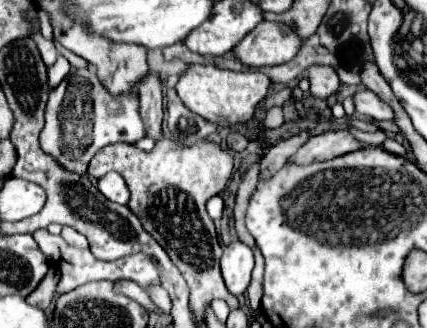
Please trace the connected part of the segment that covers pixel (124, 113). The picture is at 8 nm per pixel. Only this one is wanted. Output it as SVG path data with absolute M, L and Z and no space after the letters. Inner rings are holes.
M79 68L71 70L71 74L49 94L45 128L41 132L41 148L71 172L85 174L87 164L97 150L115 142L135 144L143 140L145 134L147 132L139 112L137 88L133 88L133 92L113 96L101 88L101 82L91 68Z

